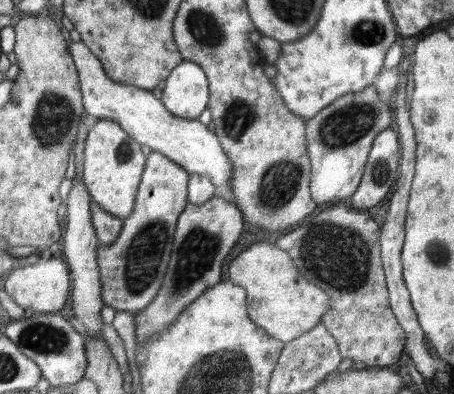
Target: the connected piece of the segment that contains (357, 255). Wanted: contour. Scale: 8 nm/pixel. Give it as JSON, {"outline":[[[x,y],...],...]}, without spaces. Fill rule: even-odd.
{"outline":[[[339,203],[320,212],[317,216],[307,217],[306,224],[300,225],[290,233],[280,235],[275,243],[278,248],[290,255],[306,280],[320,286],[329,296],[329,309],[321,322],[335,338],[342,358],[350,358],[356,362],[357,366],[365,368],[395,368],[405,350],[404,329],[398,324],[389,305],[389,292],[379,243],[380,229],[381,226],[368,213],[346,209]]]}

